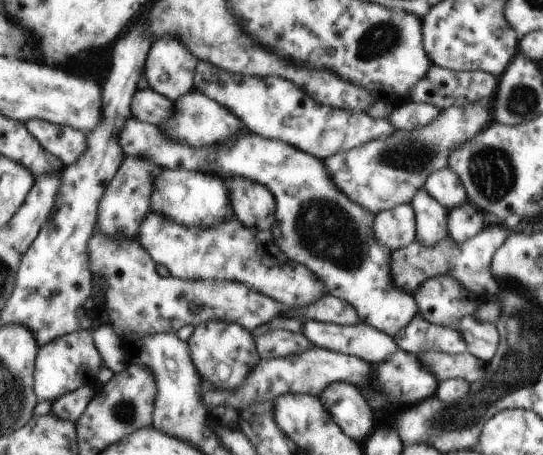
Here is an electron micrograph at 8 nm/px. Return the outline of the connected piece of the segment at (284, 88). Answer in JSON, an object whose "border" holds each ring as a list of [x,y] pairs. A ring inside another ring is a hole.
{"border":[[[199,60],[195,67],[194,90],[210,97],[231,111],[243,121],[249,131],[264,138],[288,143],[309,155],[327,159],[340,151],[392,135],[393,125],[387,118],[374,119],[367,113],[351,113],[345,109],[335,109],[327,105],[317,105],[315,99],[301,99],[301,91],[279,77],[249,77],[235,75],[235,72],[219,69],[212,63]]]}

